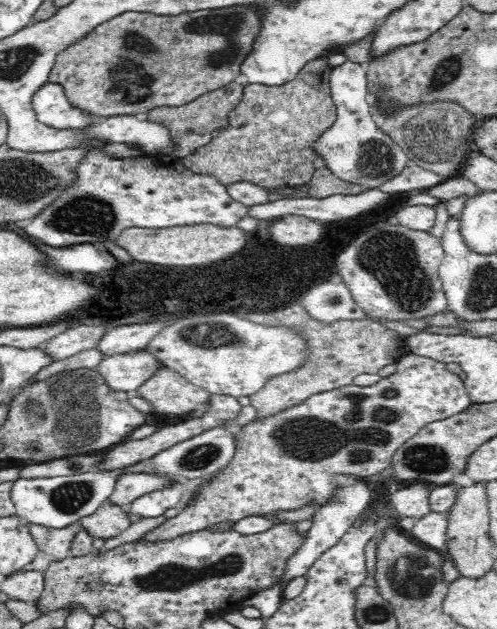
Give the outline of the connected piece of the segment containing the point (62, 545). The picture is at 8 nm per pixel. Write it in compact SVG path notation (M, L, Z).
M28 523L28 527L40 551L53 555L57 561L69 555L70 546L73 545L77 533L81 531L79 523L65 529L54 529Z

